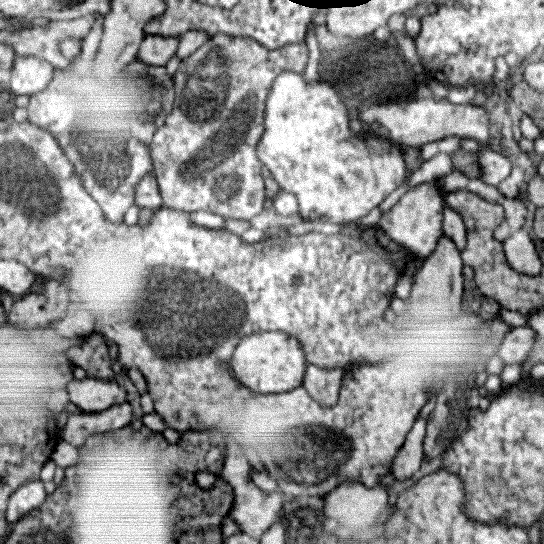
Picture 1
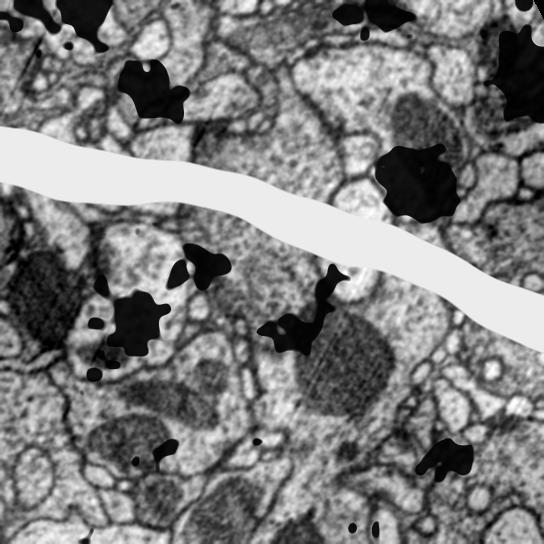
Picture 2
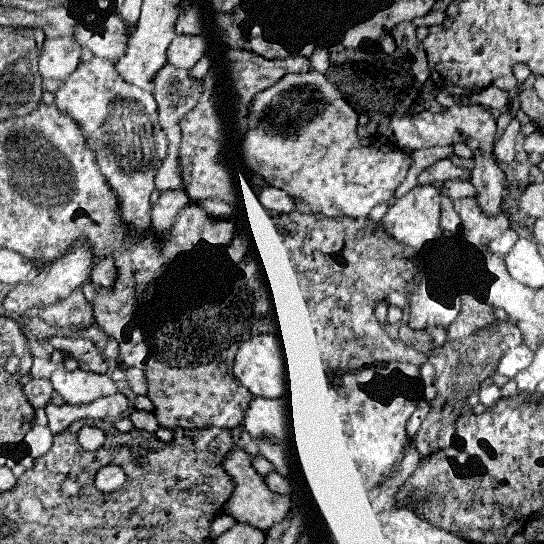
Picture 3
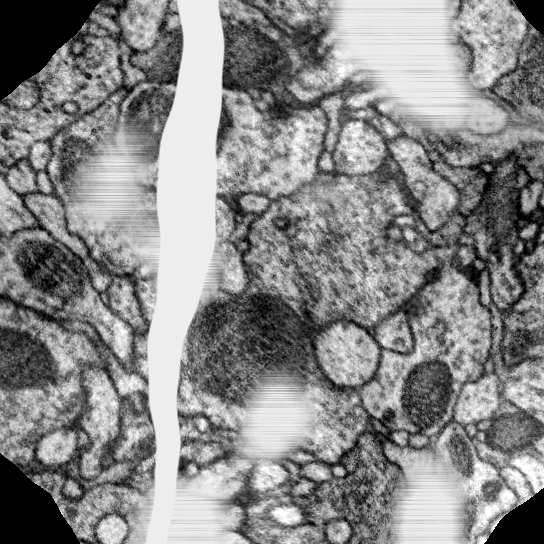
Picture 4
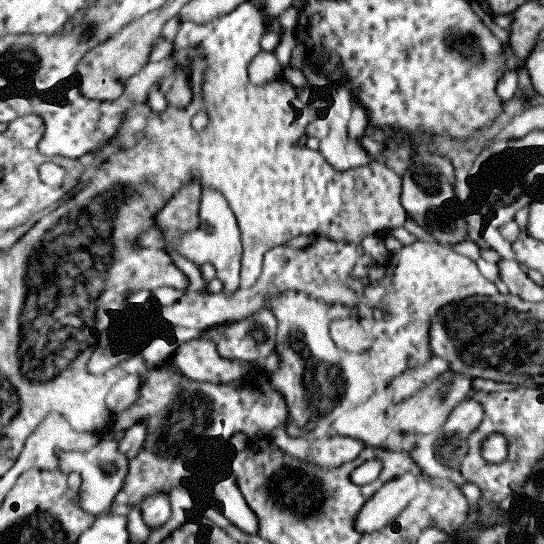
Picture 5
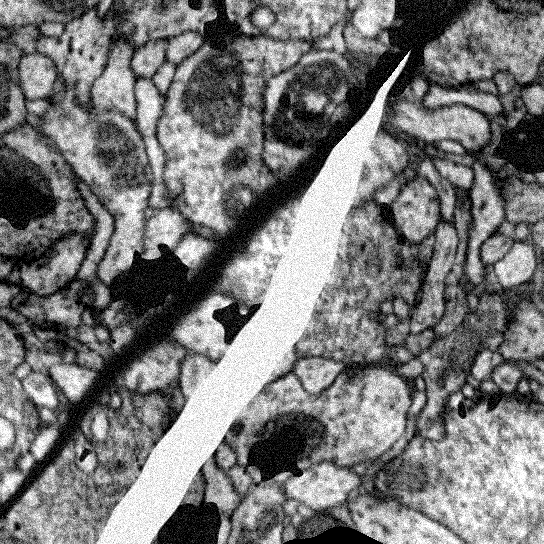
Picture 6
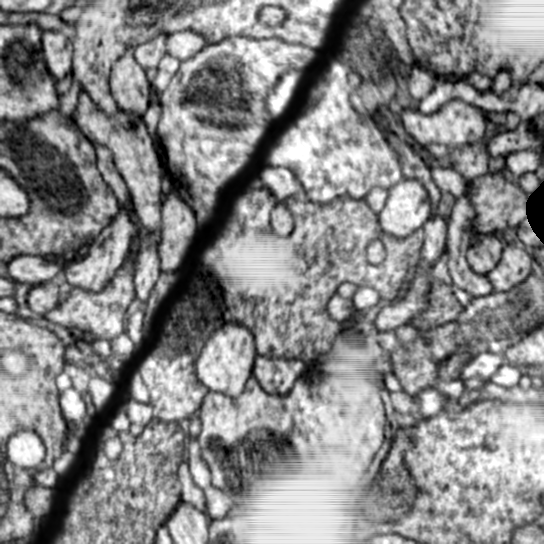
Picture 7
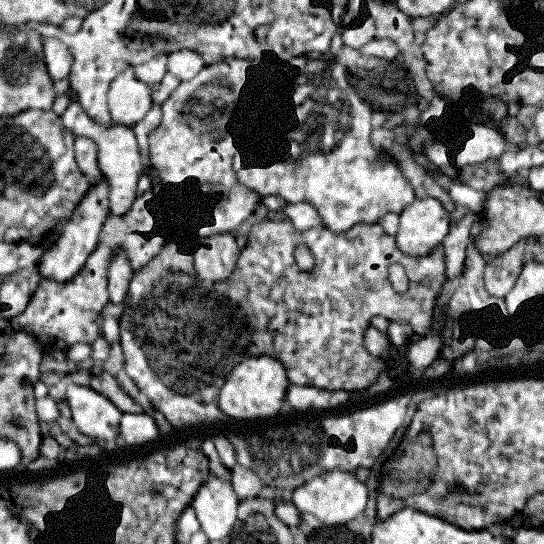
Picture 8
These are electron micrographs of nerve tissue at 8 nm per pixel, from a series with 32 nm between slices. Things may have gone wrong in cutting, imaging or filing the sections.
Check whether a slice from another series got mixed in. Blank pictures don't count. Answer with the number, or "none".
5

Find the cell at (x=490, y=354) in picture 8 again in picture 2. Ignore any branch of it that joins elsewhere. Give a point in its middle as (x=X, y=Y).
(x=269, y=38)

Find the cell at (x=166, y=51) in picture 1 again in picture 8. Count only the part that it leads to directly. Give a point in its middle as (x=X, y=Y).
(x=152, y=74)

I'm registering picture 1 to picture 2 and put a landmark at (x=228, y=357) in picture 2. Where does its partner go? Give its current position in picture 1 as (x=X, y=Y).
(x=232, y=211)

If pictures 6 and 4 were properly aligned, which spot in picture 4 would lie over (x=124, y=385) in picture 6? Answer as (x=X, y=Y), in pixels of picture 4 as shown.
(x=338, y=454)

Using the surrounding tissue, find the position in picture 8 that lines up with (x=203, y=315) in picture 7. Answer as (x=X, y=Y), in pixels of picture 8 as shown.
(x=225, y=349)

